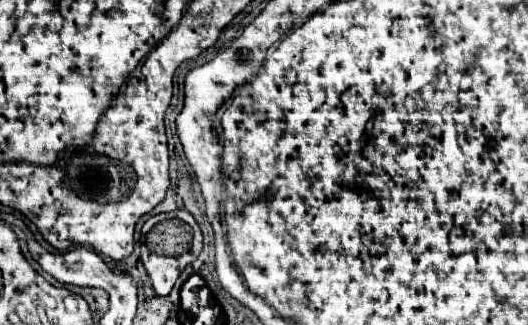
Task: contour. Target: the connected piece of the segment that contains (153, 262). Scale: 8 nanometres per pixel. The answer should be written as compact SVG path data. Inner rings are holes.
M143 246L141 258L143 258L147 274L153 282L155 292L159 296L167 296L171 292L171 288L175 286L175 280L179 278L179 274L185 270L185 266L189 266L197 258L197 254L189 248L185 252L179 252L177 256L163 256L163 254L155 254L153 250Z

